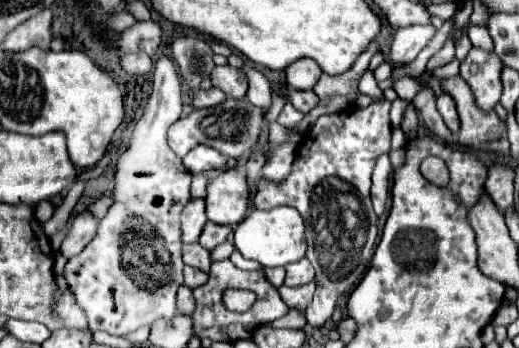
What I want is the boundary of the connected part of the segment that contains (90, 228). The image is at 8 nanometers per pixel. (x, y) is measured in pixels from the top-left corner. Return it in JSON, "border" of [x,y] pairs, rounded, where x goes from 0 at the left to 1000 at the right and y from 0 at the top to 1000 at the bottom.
{"border":[[[156,606],[141,629],[141,641],[133,652],[133,670],[118,698],[118,716],[114,716],[118,733],[125,733],[129,744],[145,739],[183,681],[187,652],[191,652],[191,629],[175,606]]]}

